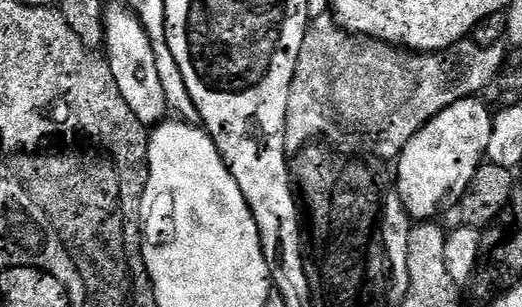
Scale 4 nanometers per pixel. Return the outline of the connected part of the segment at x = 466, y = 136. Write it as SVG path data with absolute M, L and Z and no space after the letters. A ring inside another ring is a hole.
M471 97L456 101L451 107L444 109L436 117L432 117L432 121L428 121L428 125L424 125L420 129L420 133L416 133L416 137L412 137L412 141L408 141L408 145L404 145L401 155L396 160L396 166L398 166L396 190L400 201L404 203L405 211L410 214L411 220L434 221L430 219L444 214L449 207L450 210L457 208L476 169L482 166L487 158L486 150L488 141L492 137L494 120L492 111L489 111L480 100L481 98Z

